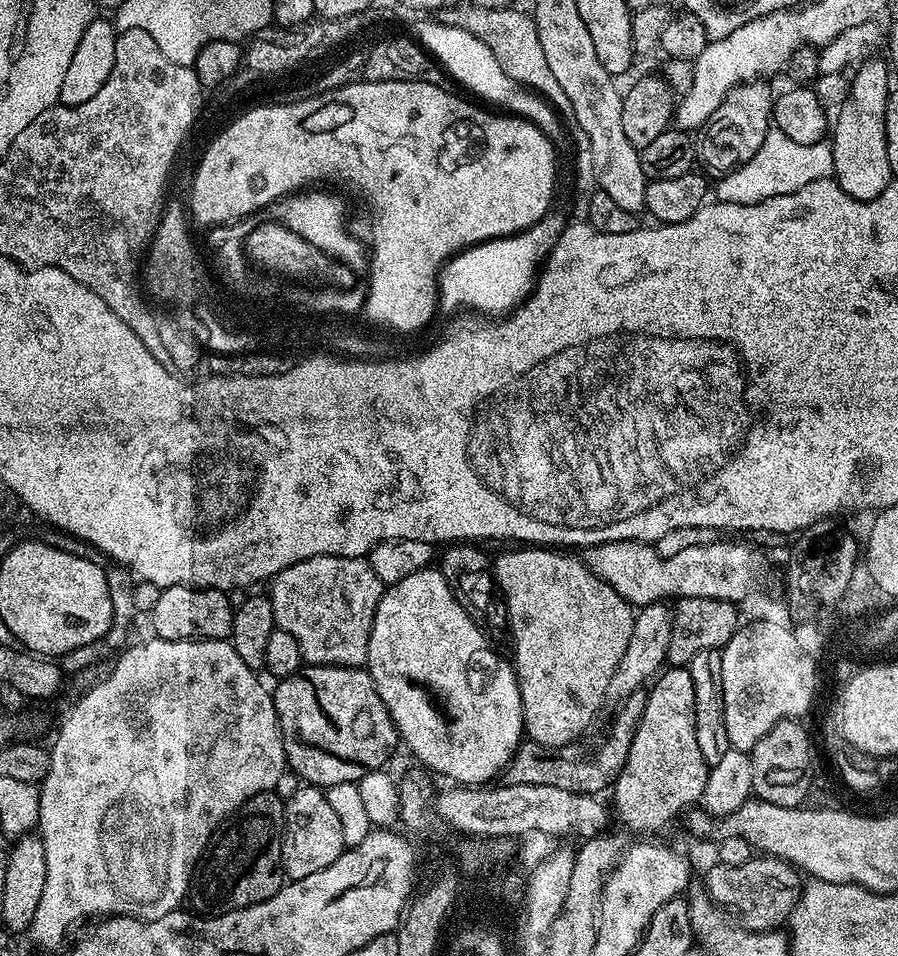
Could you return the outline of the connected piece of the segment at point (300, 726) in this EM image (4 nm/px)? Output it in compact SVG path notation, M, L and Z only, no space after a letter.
M314 664L311 666L301 667L300 671L283 677L279 681L280 684L274 688L272 692L272 701L276 707L278 714L278 722L280 723L280 733L282 734L282 742L284 743L284 758L289 769L292 768L301 776L303 783L308 786L315 786L318 788L327 789L330 786L338 786L338 782L350 782L355 784L362 779L366 773L375 772L383 769L384 764L392 756L392 751L395 750L396 744L398 748L398 737L396 735L396 727L390 718L390 714L386 710L386 706L382 702L382 698L378 694L378 690L372 681L372 675L368 672L367 667L361 666L359 668L343 668L337 664Z

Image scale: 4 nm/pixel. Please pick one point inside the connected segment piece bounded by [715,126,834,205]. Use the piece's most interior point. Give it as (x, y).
(781, 166)

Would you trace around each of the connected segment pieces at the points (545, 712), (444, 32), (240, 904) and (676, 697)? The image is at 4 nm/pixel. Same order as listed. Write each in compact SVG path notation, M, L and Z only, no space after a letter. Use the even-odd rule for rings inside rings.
M516 546L513 552L504 552L494 560L494 575L499 595L504 595L502 608L508 611L508 624L512 627L512 648L516 651L514 667L518 690L522 694L524 734L527 739L547 748L561 748L575 744L580 735L592 724L600 704L605 703L606 686L626 645L634 626L634 608L627 604L602 578L595 576L584 565L579 555L557 550L552 546Z
M420 18L417 20L420 21L416 24L416 32L414 31L415 39L435 57L440 67L451 79L453 76L458 83L465 84L473 92L473 94L471 93L473 97L481 96L481 98L476 98L481 101L489 100L489 102L484 101L489 105L500 106L496 104L505 104L508 107L505 109L515 109L512 107L520 100L519 94L516 93L519 92L518 85L510 79L506 70L502 70L502 66L498 66L498 58L494 58L490 46L478 42L478 38L474 38L474 34L466 34L466 30L450 26L439 19Z
M273 790L254 794L254 798L250 798L212 831L212 837L200 856L202 867L192 874L190 904L192 900L191 907L197 913L219 914L242 910L246 906L266 902L266 898L278 894L278 890L284 887L286 877L282 846L285 797L278 793Z
M668 666L651 681L647 689L646 710L642 710L642 722L634 734L634 746L630 746L630 758L622 766L622 774L611 789L612 800L616 803L614 816L632 832L656 832L664 828L680 811L691 809L692 804L704 795L709 764L698 750L696 737L696 711L694 710L694 678L690 678L687 667Z

